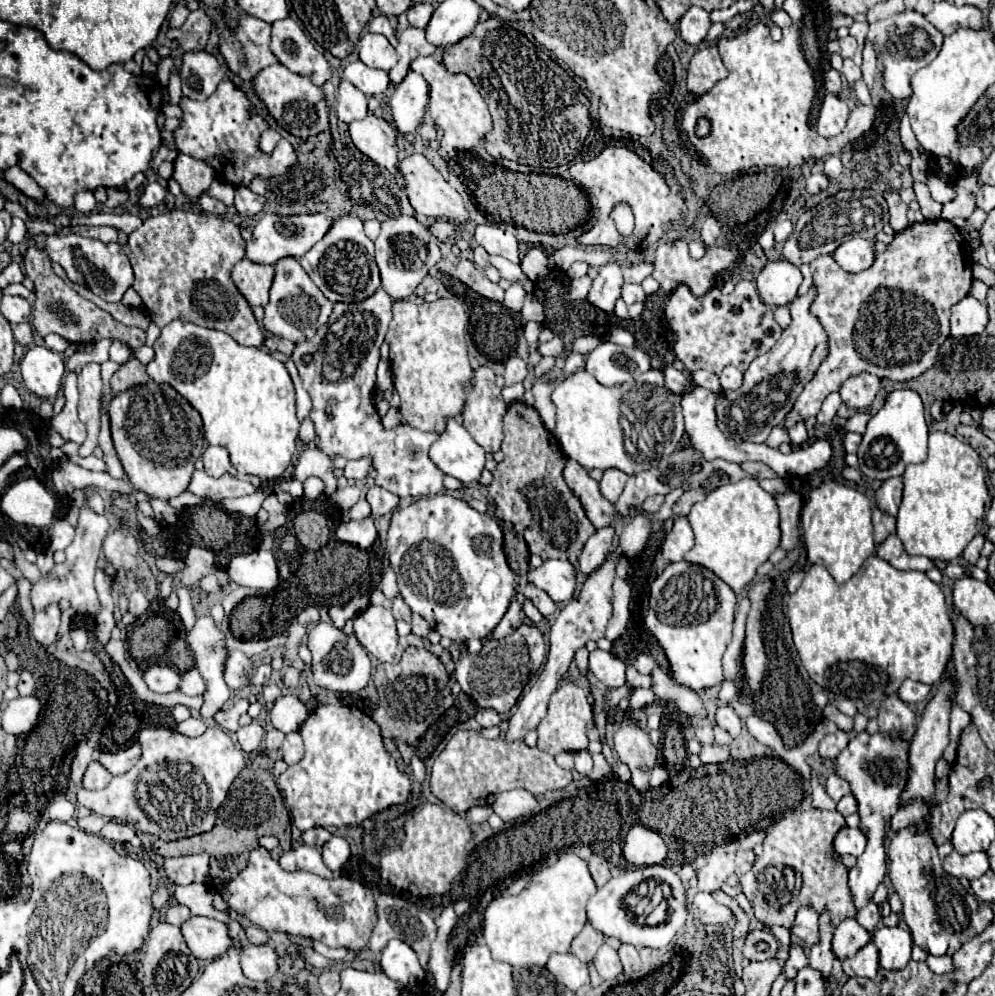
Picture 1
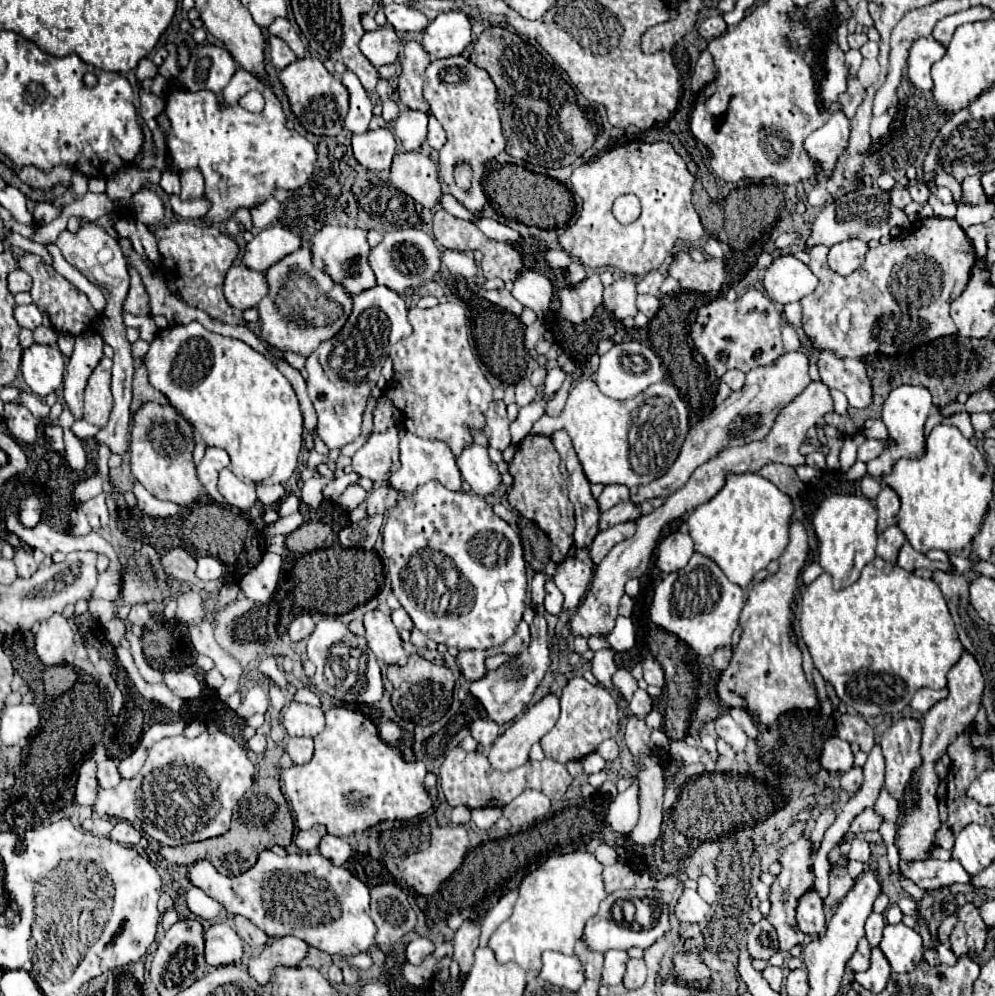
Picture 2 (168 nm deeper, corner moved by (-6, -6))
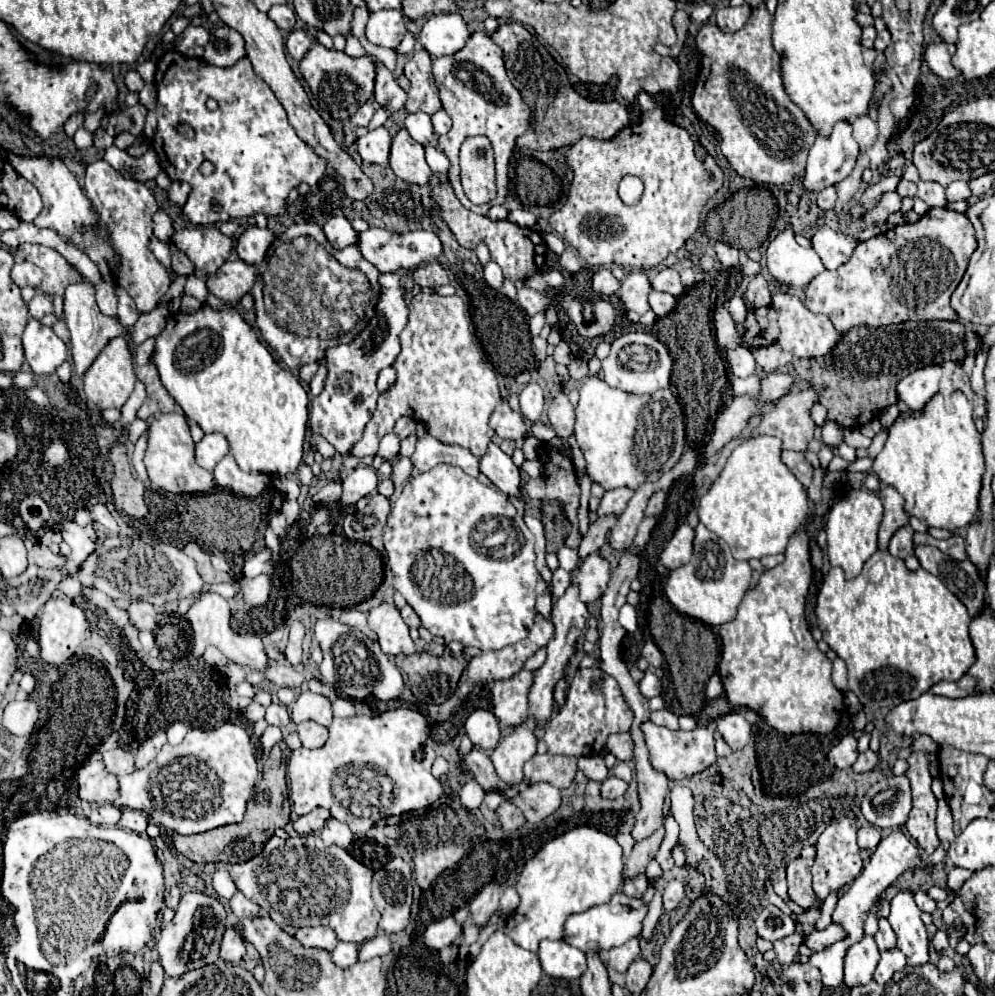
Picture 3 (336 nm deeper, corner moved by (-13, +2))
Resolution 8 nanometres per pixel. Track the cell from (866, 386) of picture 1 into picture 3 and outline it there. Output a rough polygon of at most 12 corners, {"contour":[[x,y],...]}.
{"contour":[[773,293],[781,335],[795,357],[829,355],[841,341],[825,315]]}

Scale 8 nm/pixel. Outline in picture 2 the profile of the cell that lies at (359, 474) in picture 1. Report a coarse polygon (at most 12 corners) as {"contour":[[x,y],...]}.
{"contour":[[398,427],[372,433],[352,469],[376,483],[398,461]]}

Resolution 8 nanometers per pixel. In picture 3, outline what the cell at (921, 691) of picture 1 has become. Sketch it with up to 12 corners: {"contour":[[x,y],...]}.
{"contour":[[963,675],[959,681],[939,681],[929,693],[943,697],[967,697],[975,679]]}

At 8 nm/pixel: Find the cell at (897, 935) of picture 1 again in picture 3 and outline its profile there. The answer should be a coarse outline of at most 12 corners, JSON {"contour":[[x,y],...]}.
{"contour":[[911,891],[893,897],[887,919],[907,965],[929,961],[929,935]]}

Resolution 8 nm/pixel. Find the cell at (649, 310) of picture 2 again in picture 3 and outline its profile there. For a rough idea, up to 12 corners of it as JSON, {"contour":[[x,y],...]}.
{"contour":[[651,291],[649,305],[657,317],[673,309],[675,297]]}

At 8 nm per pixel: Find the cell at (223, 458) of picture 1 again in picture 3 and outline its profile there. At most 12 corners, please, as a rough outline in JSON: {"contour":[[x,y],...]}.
{"contour":[[219,433],[205,435],[195,449],[197,463],[213,471],[229,453]]}

